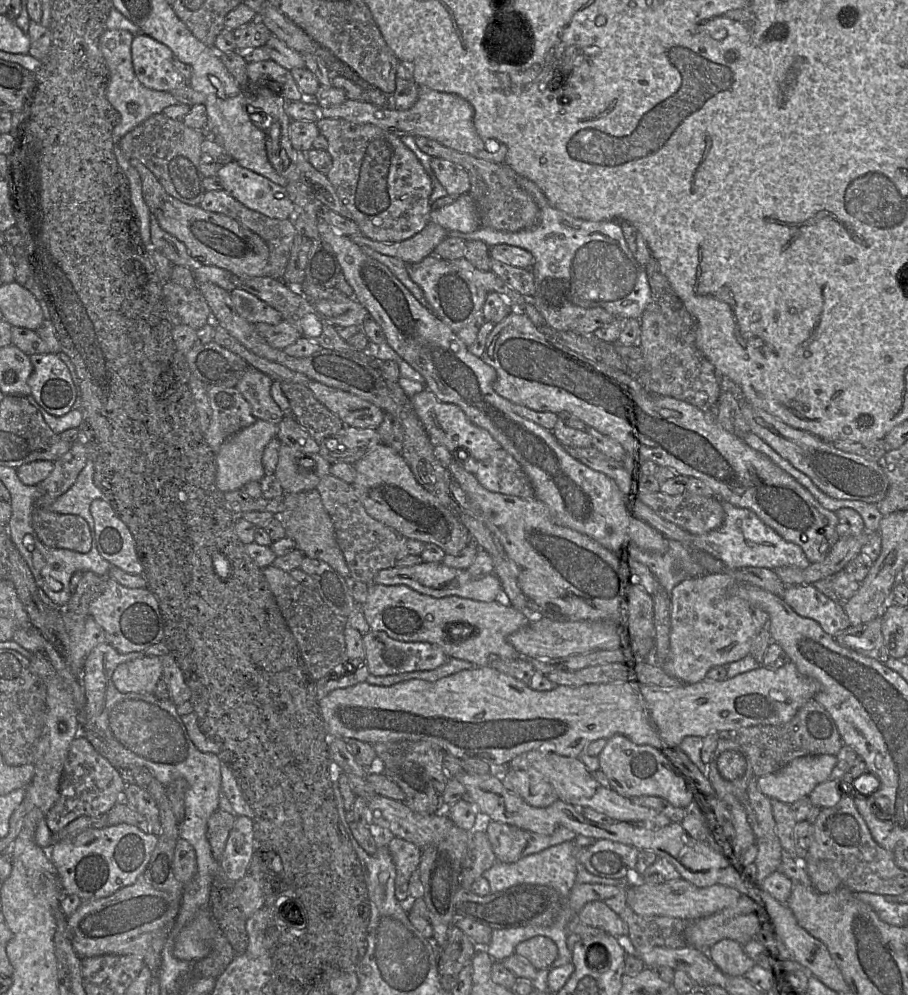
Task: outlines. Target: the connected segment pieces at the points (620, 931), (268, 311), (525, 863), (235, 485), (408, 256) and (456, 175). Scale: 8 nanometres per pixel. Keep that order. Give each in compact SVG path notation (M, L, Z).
M593 901L587 903L577 913L583 924L602 929L606 933L621 939L628 946L628 928L624 921L605 903Z
M235 288L229 294L237 313L252 324L274 325L283 320L279 311L245 290Z
M566 841L538 853L530 854L513 863L503 863L496 861L495 864L486 870L482 876L486 878L490 884L492 893L506 890L518 884L537 884L545 885L555 889L560 896L561 907L563 901L569 898L572 887L577 883L577 861L573 856L573 841Z
M256 420L249 427L227 438L216 454L216 486L222 492L240 490L251 481L261 481L265 475L262 456L266 445L277 438L277 425Z
M429 221L420 232L398 242L378 242L362 234L349 237L361 247L369 247L381 254L397 257L405 263L417 263L434 254L435 247L448 237L448 230L437 223Z
M433 157L431 168L448 195L468 193L471 184L468 172L460 165L449 160Z

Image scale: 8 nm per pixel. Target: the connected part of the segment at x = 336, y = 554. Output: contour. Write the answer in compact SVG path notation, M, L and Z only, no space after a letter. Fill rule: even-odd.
M317 488L299 493L284 493L285 510L279 514L286 536L293 539L296 548L306 557L320 559L329 564L344 578L349 577L349 568L337 543L334 525L326 511Z

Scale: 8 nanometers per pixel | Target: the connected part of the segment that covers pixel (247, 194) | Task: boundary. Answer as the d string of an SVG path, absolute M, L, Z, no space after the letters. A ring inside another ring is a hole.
M236 161L218 170L223 190L247 208L275 219L293 219L296 206L287 190Z

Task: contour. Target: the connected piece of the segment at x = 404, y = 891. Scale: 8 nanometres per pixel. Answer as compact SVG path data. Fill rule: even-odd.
M398 837L391 839L388 848L396 867L395 896L404 905L409 902L409 881L419 867L421 849Z

